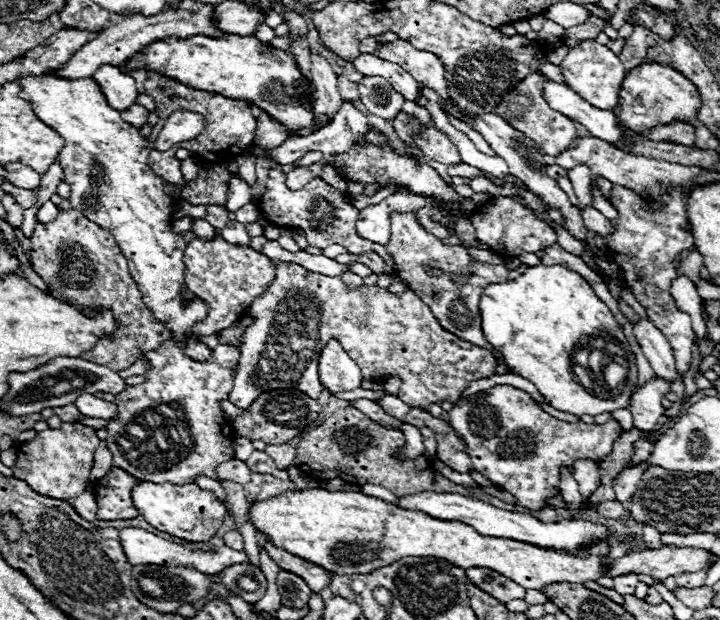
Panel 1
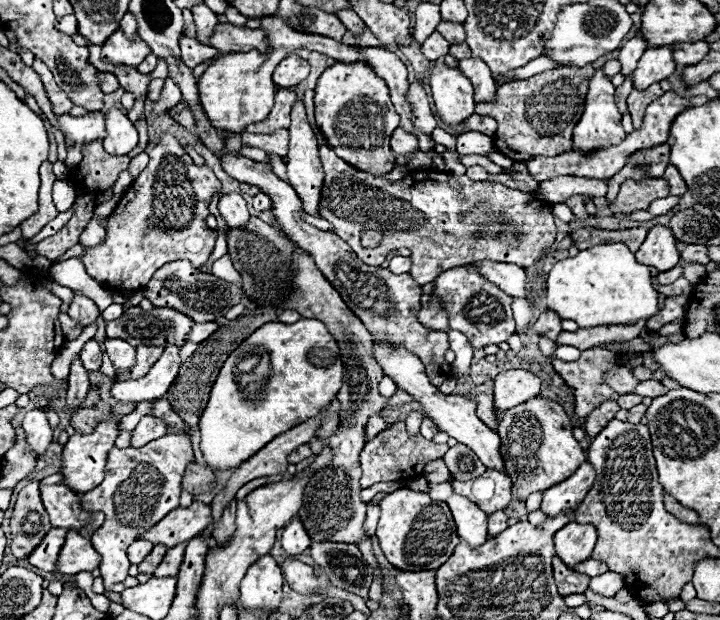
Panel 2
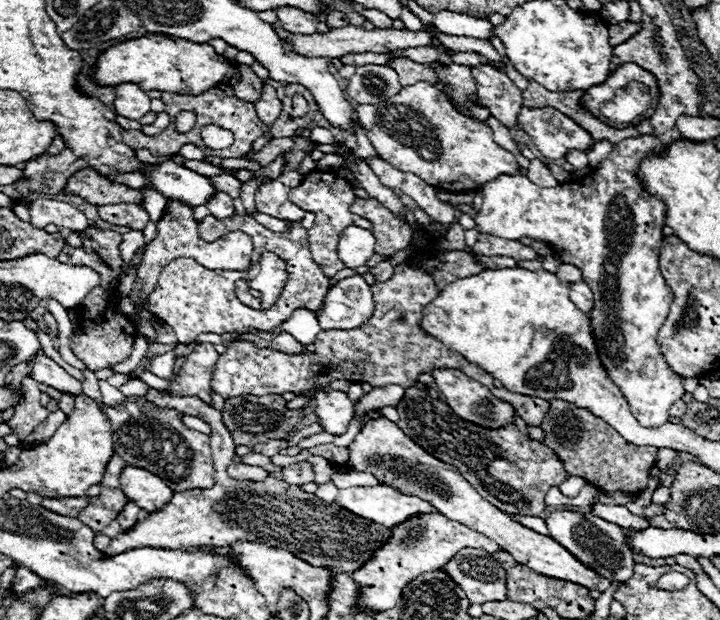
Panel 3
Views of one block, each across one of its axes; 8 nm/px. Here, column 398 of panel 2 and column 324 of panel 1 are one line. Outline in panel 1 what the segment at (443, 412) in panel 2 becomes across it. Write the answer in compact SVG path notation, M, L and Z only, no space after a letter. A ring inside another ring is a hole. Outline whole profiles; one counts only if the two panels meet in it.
M330 340L318 362L318 378L330 394L336 392L350 392L360 388L362 374L356 362L342 350L342 346L336 340Z

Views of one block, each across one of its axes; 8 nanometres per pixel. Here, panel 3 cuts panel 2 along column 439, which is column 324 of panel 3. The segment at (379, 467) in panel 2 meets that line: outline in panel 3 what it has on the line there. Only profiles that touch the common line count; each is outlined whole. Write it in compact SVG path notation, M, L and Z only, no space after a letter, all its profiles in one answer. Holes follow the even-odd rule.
M318 444L310 448L310 454L326 458L332 466L344 468L348 464L348 448L338 448L334 444Z

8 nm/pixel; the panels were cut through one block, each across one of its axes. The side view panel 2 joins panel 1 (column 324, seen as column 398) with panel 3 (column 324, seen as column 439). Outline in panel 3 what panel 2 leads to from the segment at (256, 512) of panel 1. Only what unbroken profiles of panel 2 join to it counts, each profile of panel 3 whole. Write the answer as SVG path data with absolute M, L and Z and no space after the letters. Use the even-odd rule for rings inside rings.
M132 379L119 387L125 396L144 396L154 400L158 406L172 406L190 416L200 416L212 428L212 458L216 464L214 486L200 490L184 490L176 492L170 504L162 510L156 510L146 520L138 522L130 532L118 534L112 538L110 546L104 550L106 554L120 554L130 548L152 546L152 548L190 548L190 546L230 546L232 542L260 542L270 548L282 548L292 552L296 558L312 566L330 568L336 572L356 572L360 570L374 552L384 546L390 538L390 528L378 526L366 518L358 518L350 514L342 506L322 502L316 494L308 494L300 490L300 486L290 486L280 478L268 476L264 484L240 484L226 474L230 466L230 456L236 456L236 444L226 430L220 412L216 408L208 408L197 396L166 396L156 392L154 388L138 383ZM166 522L166 526L164 526Z

